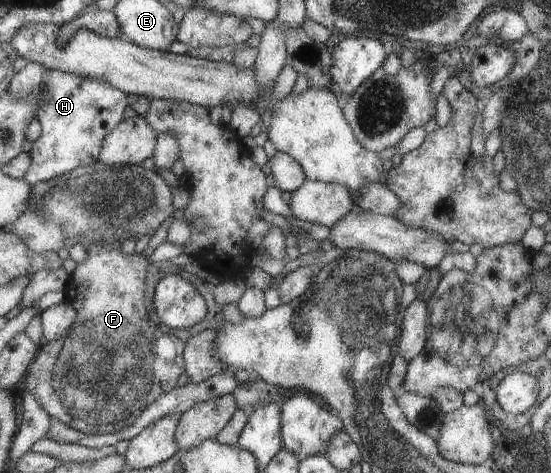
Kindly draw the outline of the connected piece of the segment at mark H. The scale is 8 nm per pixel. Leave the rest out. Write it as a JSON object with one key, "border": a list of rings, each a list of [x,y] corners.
{"border":[[[48,69],[46,81],[41,86],[44,95],[36,115],[41,123],[41,133],[32,142],[29,151],[31,164],[23,177],[31,186],[69,174],[77,167],[94,165],[100,159],[102,143],[110,131],[120,125],[124,107],[128,105],[126,93],[110,83],[103,84],[100,79],[74,75],[68,71]]]}

